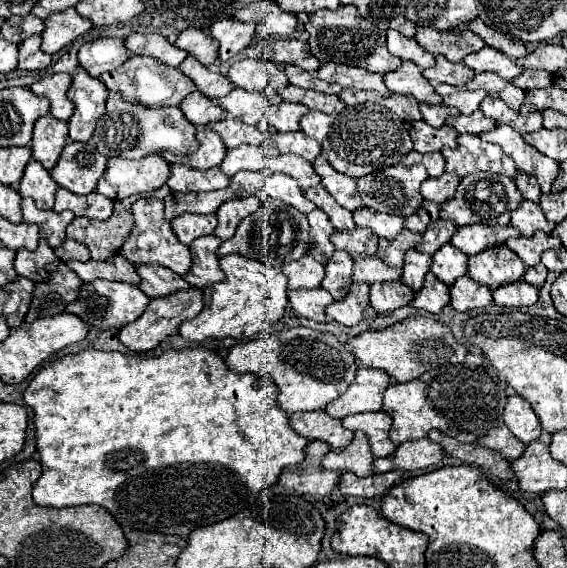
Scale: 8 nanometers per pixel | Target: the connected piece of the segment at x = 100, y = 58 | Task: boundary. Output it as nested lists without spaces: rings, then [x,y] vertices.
[[[99,38],[95,42],[85,42],[79,48],[79,64],[93,78],[99,78],[103,72],[119,68],[127,58],[129,52],[121,38]]]

